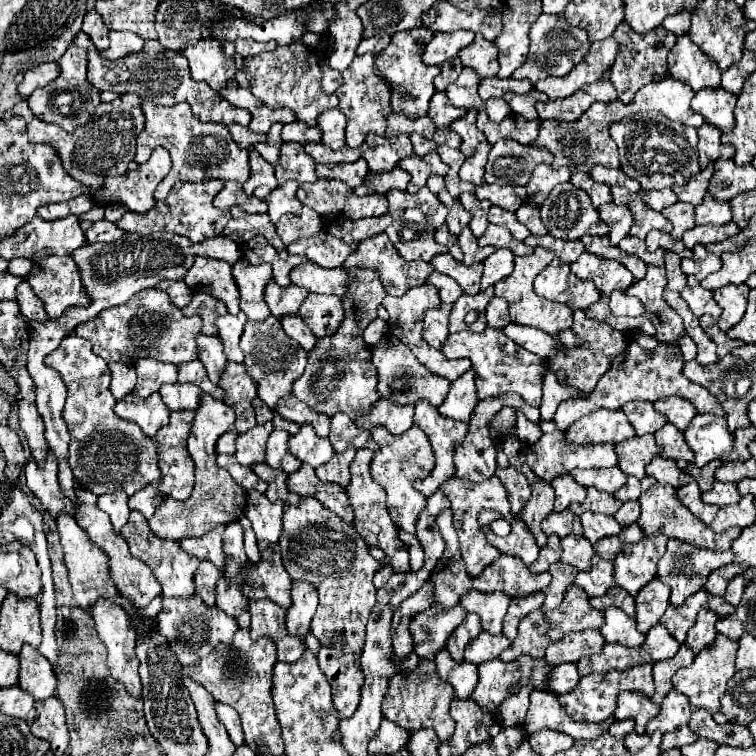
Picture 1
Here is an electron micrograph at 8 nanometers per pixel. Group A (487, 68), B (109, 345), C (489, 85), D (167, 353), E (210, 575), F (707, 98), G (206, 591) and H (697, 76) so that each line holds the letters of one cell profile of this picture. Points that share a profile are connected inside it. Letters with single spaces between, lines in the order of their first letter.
A
B D
C
E G
F
H

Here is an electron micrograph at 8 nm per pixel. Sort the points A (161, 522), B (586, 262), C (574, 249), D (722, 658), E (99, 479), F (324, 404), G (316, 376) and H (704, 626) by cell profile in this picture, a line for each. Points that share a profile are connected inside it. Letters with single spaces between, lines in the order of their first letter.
A
B
C
D
E
F G
H

